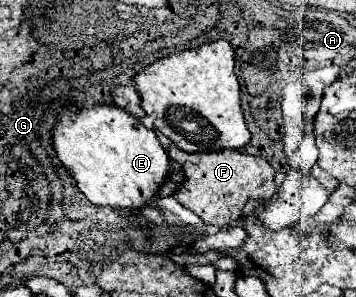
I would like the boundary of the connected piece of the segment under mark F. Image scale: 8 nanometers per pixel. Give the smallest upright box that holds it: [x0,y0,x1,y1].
[168,144,278,230]

